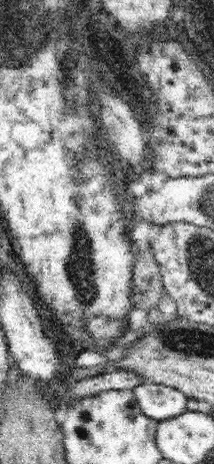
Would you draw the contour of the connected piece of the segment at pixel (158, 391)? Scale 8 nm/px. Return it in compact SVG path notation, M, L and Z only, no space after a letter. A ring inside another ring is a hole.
M149 382L145 386L139 386L135 389L135 395L143 412L160 422L187 411L189 398L183 392L162 383Z

